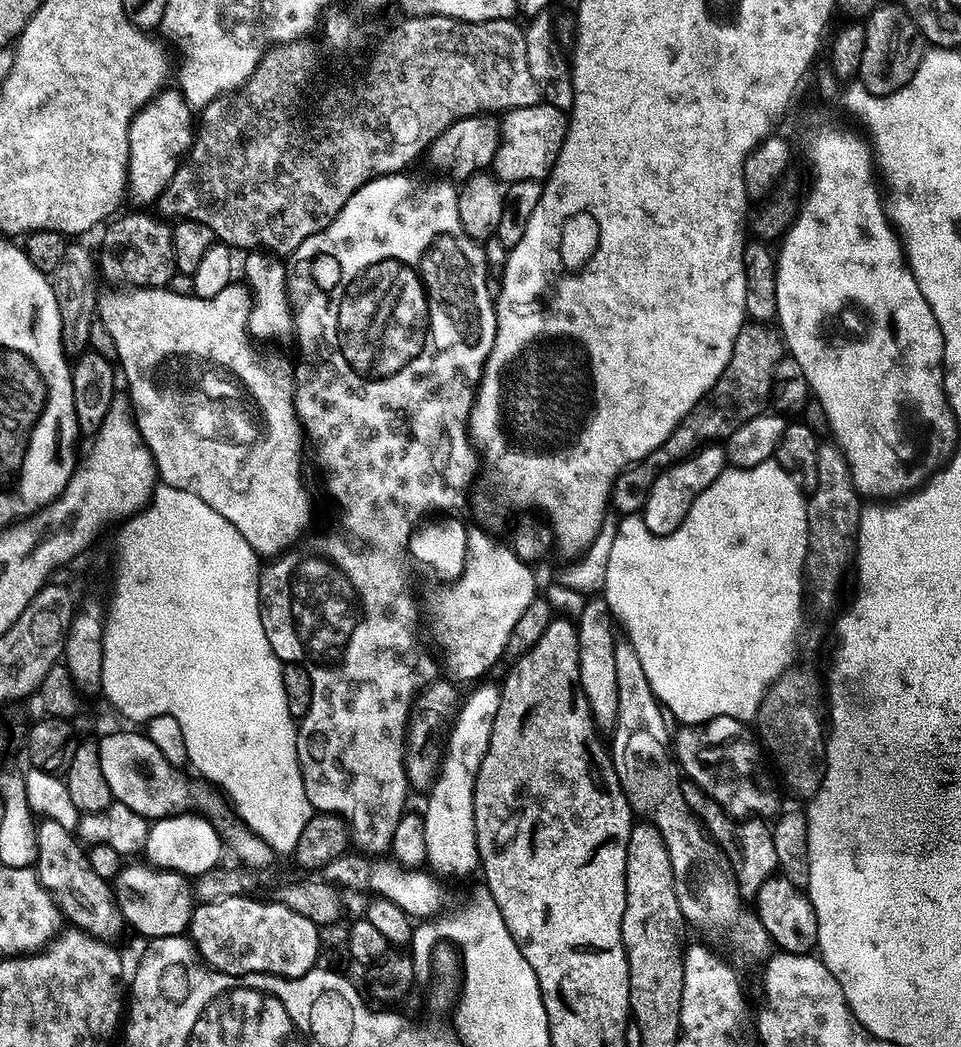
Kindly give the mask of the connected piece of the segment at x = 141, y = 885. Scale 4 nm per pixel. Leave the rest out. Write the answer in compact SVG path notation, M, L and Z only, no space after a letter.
M136 862L125 863L110 884L114 908L119 919L121 916L134 931L141 932L144 938L157 940L187 933L194 898L185 877L178 872L157 868L147 862L132 863Z

